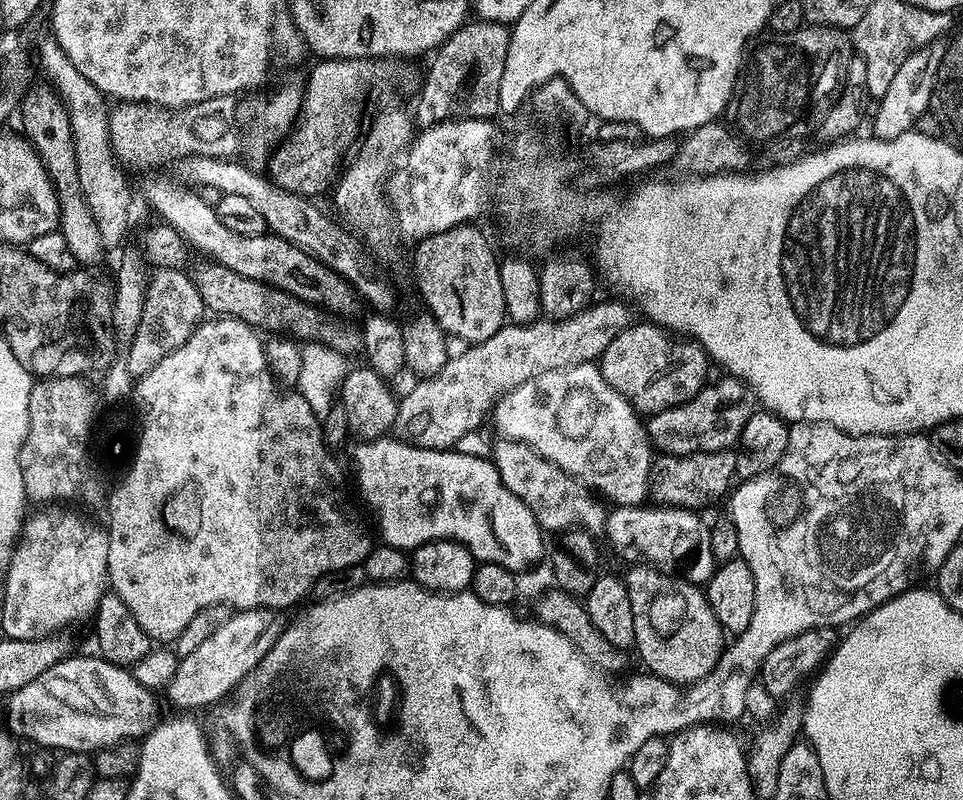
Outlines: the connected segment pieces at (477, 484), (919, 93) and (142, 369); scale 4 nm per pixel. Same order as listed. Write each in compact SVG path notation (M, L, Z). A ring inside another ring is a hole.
M395 438L366 440L355 445L356 480L366 503L376 515L380 527L379 539L383 543L411 550L431 540L453 540L466 550L477 562L494 562L506 566L511 572L523 573L523 568L545 559L545 533L536 520L536 515L502 482L496 465L483 456L471 456L455 450L430 450L413 444L404 444Z
M943 39L934 40L914 50L914 54L910 54L910 58L906 58L906 62L898 66L886 94L878 97L880 109L872 120L871 135L877 136L879 140L893 140L898 138L898 134L906 134L915 129L918 118L922 118L922 114L931 109L932 88L936 84L938 66L944 57L945 47Z
M161 268L151 277L137 334L125 358L133 378L154 370L154 366L158 366L158 362L162 362L166 354L178 350L178 346L186 343L205 319L206 309L196 289L196 281L186 273L187 271L178 268Z

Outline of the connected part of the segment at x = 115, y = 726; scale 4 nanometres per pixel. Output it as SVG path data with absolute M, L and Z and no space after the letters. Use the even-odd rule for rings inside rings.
M69 654L50 670L38 674L34 682L26 682L11 695L8 704L8 720L13 733L24 731L28 740L44 750L66 752L87 752L95 754L102 748L112 747L124 740L139 741L148 735L158 723L156 717L156 696L153 689L142 686L136 681L129 669L119 668L106 662L99 654L75 656Z

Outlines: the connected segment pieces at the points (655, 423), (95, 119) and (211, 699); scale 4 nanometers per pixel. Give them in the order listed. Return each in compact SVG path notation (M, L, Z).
M724 374L721 377L721 380L714 381L715 379L713 379L711 382L705 383L702 391L693 400L661 412L651 413L647 417L648 443L655 451L657 448L657 453L665 456L689 456L695 452L723 452L731 449L739 441L746 422L752 417L754 396L748 385L737 380L735 376Z
M49 42L38 52L38 64L53 81L56 90L65 99L71 120L71 132L75 146L78 177L81 190L98 226L101 242L105 249L116 247L124 238L130 222L132 192L119 166L109 138L110 115L106 98L88 78L79 73L78 68L70 62L59 44Z
M246 608L231 613L194 650L194 654L183 657L176 665L176 672L166 685L168 700L180 710L192 710L188 708L208 708L216 704L220 699L231 697L237 686L248 679L250 673L256 669L256 665L272 641L280 635L282 623L275 608Z

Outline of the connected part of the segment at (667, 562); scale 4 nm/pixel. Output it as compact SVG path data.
M617 505L608 512L605 524L605 535L608 536L615 550L620 552L628 562L642 561L659 568L668 575L677 575L681 579L690 581L691 584L700 586L707 583L716 569L713 550L710 543L711 527L699 517L697 511L686 508L665 508L663 506L645 505Z

